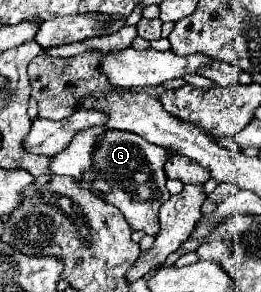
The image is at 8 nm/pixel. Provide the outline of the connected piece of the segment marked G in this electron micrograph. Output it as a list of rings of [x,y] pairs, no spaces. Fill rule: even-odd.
[[[107,129],[103,141],[99,141],[99,145],[95,145],[95,153],[91,153],[95,167],[89,169],[87,177],[83,179],[93,185],[95,179],[103,177],[111,185],[111,191],[105,193],[105,199],[123,211],[133,229],[141,229],[155,237],[155,233],[159,233],[159,207],[169,199],[169,191],[165,189],[167,175],[163,171],[167,153],[169,149],[151,145],[137,133]]]

